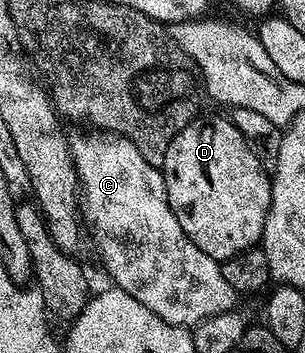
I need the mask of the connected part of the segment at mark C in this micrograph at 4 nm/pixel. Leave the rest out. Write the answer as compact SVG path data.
M110 131L93 135L97 136L72 137L69 150L77 171L79 212L92 243L93 240L97 243L97 252L113 279L110 281L131 294L131 298L143 302L166 326L196 326L215 314L234 311L233 303L239 300L239 293L231 290L231 285L223 279L220 263L203 254L187 238L183 226L179 226L179 218L175 218L167 202L164 171L147 162L140 149L125 136Z

